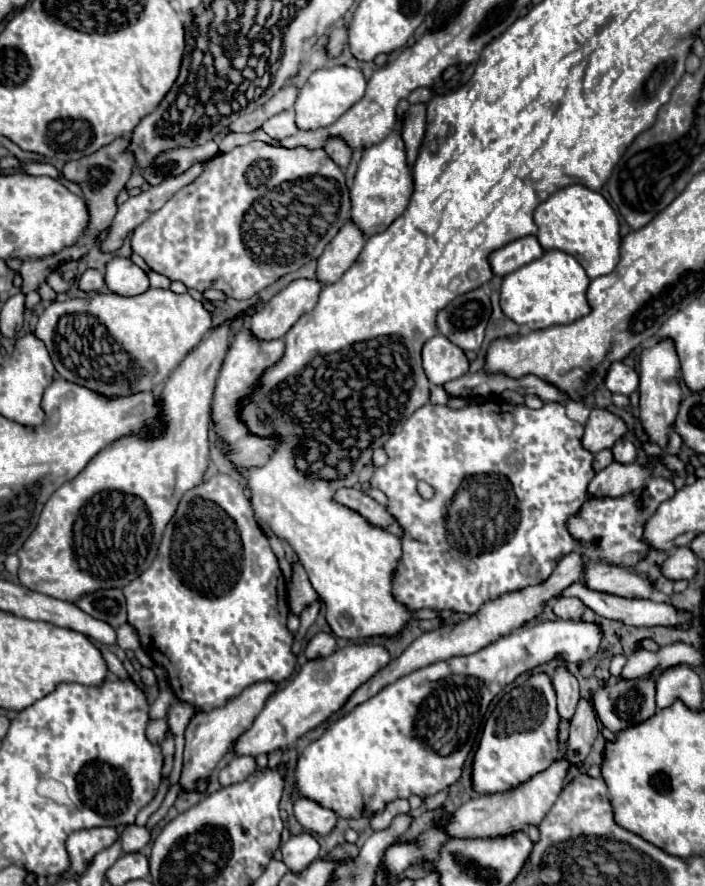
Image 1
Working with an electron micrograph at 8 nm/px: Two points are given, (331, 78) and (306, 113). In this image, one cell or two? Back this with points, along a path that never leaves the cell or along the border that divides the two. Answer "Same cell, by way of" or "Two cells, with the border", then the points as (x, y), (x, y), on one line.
Same cell, by way of (316, 96)

